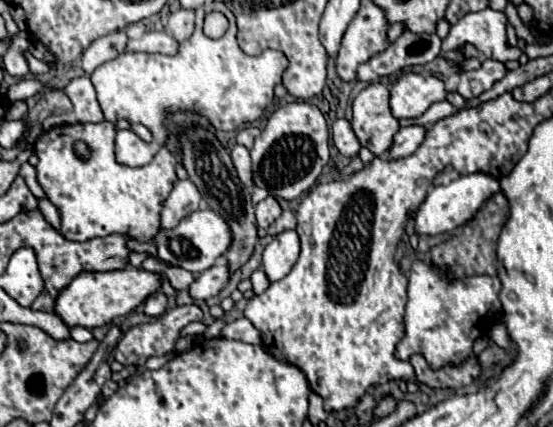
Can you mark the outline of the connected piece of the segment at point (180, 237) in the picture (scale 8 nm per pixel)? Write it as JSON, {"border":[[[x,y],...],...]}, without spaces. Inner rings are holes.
{"border":[[[207,209],[207,211],[195,211],[193,215],[187,215],[177,229],[169,229],[169,231],[159,231],[155,237],[155,245],[157,245],[157,253],[163,261],[179,265],[191,273],[201,273],[205,269],[209,269],[217,257],[221,257],[229,245],[231,245],[231,229],[227,225],[227,221],[223,217],[219,217],[215,211]]]}

